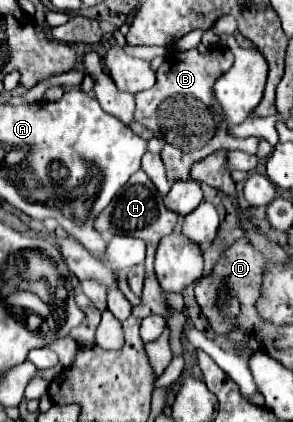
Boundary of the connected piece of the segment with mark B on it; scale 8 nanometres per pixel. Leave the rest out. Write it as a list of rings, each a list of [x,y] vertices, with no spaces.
[[[211,47],[207,53],[199,53],[197,49],[171,51],[165,63],[157,69],[157,83],[151,89],[135,95],[137,121],[149,127],[155,137],[163,141],[161,157],[171,183],[177,179],[187,179],[195,161],[201,161],[203,157],[221,149],[239,149],[237,139],[227,133],[217,101],[213,101],[213,81],[217,81],[217,77],[231,65],[233,53],[225,47]]]

